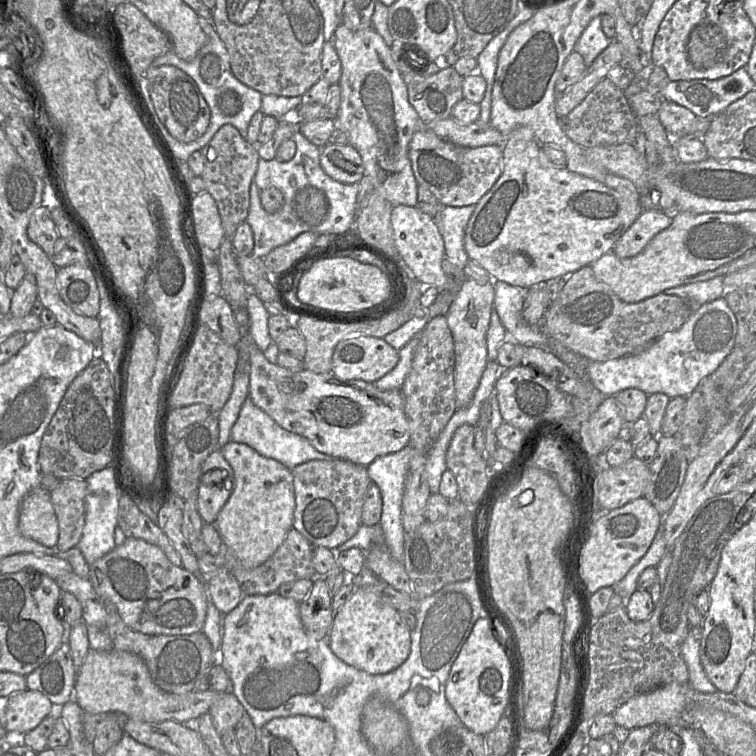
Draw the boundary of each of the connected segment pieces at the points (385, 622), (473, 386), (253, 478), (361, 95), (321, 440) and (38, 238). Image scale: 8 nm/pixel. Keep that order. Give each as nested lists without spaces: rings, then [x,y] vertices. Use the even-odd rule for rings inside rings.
[[[357,587],[346,603],[334,614],[328,634],[328,643],[333,653],[348,665],[368,674],[381,675],[391,672],[402,665],[409,656],[411,630],[400,617],[400,612],[386,603],[373,587]]]
[[[466,278],[457,290],[445,315],[454,341],[454,387],[457,409],[465,408],[471,403],[488,362],[486,334],[493,310],[494,297],[493,280],[479,284],[473,279]]]
[[[230,441],[221,448],[221,453],[233,469],[234,487],[213,525],[222,542],[233,551],[243,567],[254,569],[274,554],[293,528],[295,497],[291,470],[273,459],[261,456],[243,443]]]
[[[340,24],[330,41],[342,66],[339,85],[341,104],[334,118],[336,129],[344,132],[360,154],[364,175],[371,178],[374,190],[392,205],[417,205],[418,183],[413,174],[408,150],[421,120],[408,100],[402,74],[397,69],[390,47],[373,27],[352,31]]]
[[[255,345],[250,352],[249,398],[281,428],[306,438],[320,453],[367,467],[379,457],[399,452],[410,440],[401,390],[381,391],[373,383],[339,381],[333,374],[316,374],[306,369],[291,371],[266,360]]]
[[[40,205],[34,210],[29,220],[27,234],[49,257],[52,256],[55,242],[60,236],[47,207]]]

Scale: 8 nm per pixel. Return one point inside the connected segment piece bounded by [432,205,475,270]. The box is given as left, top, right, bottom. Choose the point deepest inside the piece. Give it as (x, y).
(451, 221)

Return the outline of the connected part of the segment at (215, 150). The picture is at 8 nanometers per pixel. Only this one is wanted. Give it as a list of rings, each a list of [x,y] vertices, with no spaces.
[[[225,124],[200,150],[204,158],[204,169],[200,177],[206,191],[214,198],[224,229],[225,237],[231,238],[237,227],[248,216],[250,205],[250,185],[258,168],[260,159],[256,146],[244,139],[239,131]]]

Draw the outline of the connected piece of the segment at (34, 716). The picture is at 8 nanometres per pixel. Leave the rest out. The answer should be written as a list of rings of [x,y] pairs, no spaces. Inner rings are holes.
[[[25,689],[3,704],[3,726],[9,733],[27,733],[52,711],[52,702],[41,692]]]

